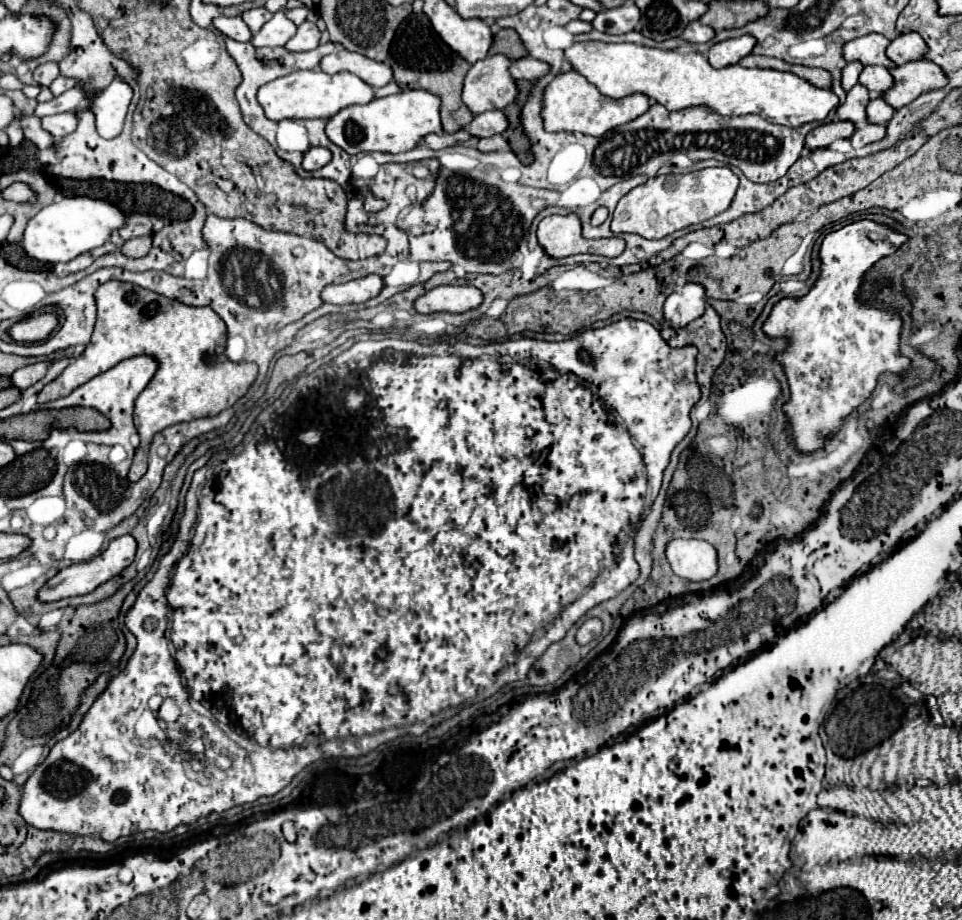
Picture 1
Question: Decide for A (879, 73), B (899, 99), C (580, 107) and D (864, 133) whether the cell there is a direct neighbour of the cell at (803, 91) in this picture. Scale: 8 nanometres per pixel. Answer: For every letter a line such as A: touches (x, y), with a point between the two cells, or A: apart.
A: apart
B: apart
C: touches (604, 94)
D: apart

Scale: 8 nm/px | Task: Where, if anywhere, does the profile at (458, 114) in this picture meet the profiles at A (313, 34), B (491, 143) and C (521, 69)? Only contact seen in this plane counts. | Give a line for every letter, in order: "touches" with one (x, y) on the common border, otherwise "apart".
A: apart
B: apart
C: apart

